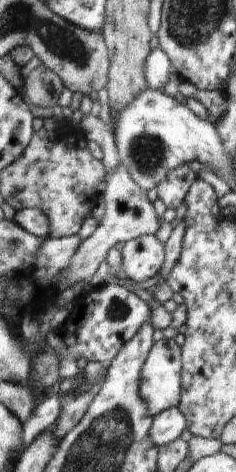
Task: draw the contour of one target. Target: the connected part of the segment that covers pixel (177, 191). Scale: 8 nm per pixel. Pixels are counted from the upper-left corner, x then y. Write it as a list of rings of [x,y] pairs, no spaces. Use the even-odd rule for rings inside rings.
[[[188,163],[180,164],[168,171],[166,177],[157,185],[158,198],[168,209],[177,209],[185,201],[188,190],[197,178],[198,174],[193,172]]]

